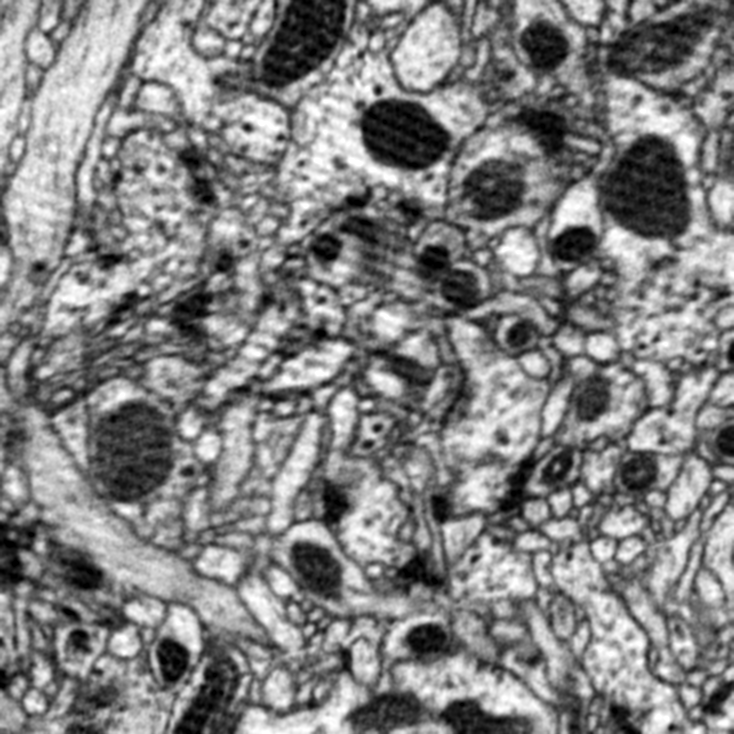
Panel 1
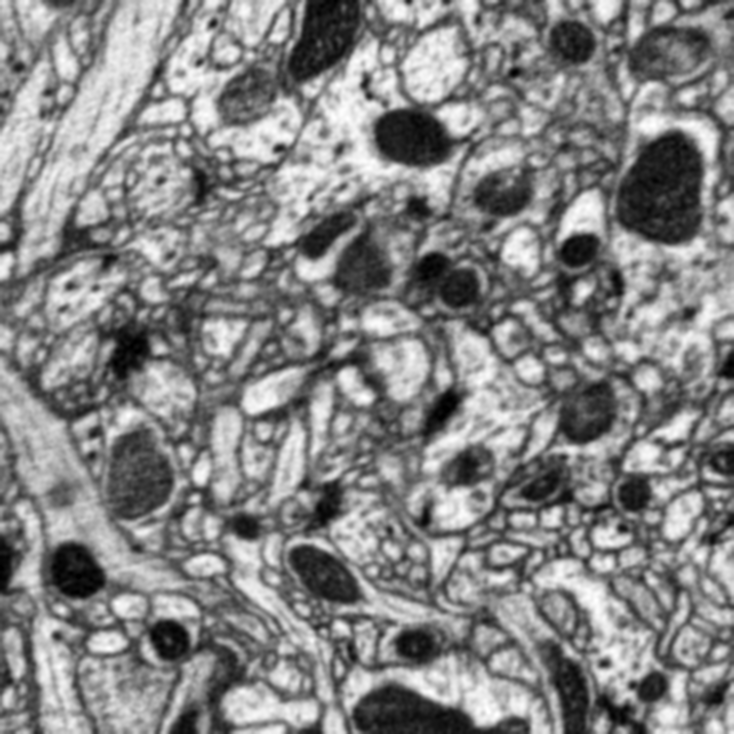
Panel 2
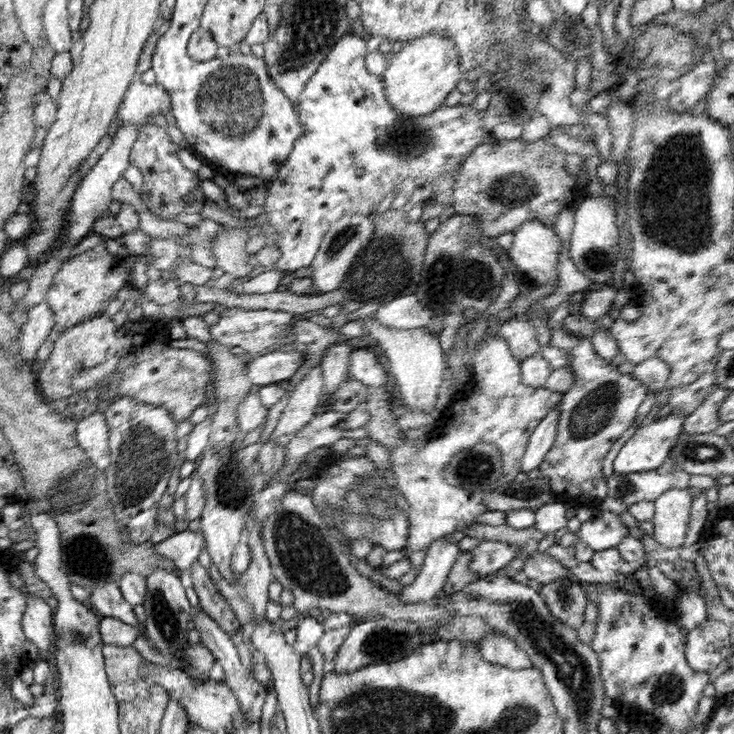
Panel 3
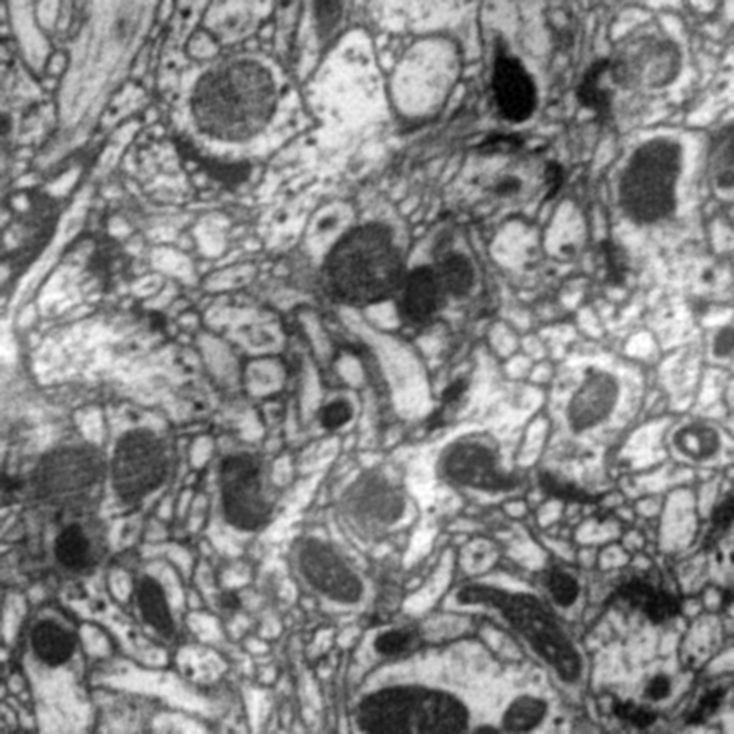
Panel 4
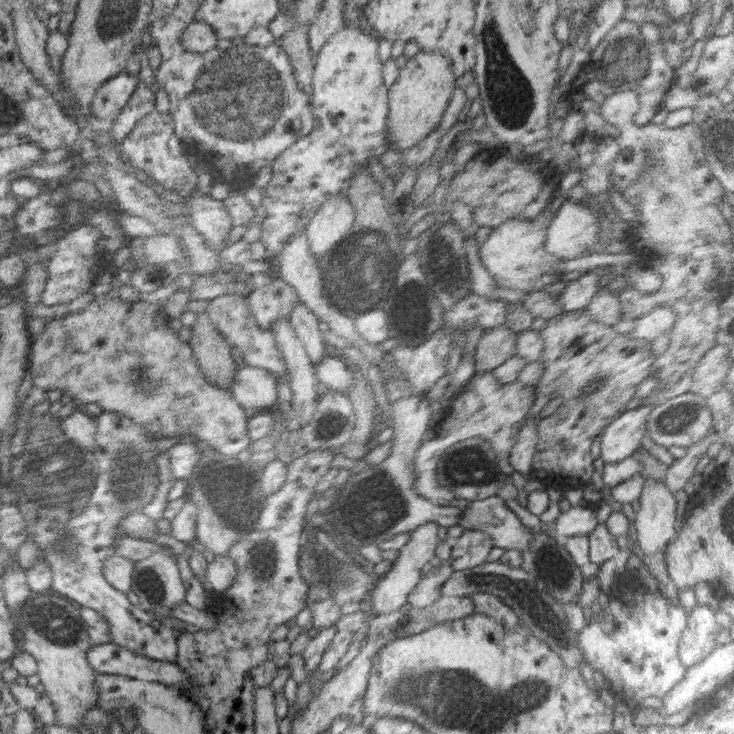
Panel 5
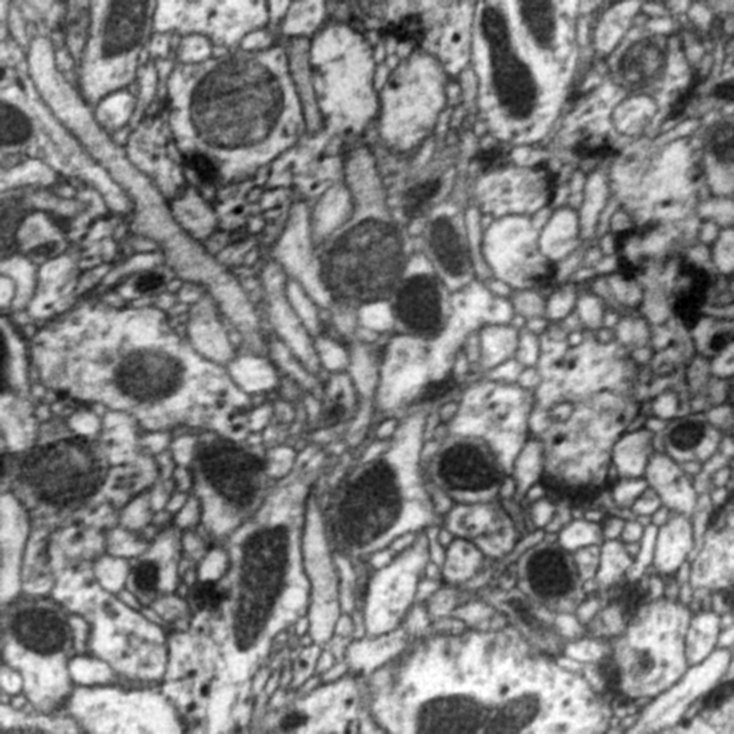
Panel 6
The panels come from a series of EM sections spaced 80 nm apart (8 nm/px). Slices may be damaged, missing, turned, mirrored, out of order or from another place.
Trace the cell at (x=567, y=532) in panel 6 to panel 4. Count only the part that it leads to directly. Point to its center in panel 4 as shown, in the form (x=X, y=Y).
(x=603, y=527)

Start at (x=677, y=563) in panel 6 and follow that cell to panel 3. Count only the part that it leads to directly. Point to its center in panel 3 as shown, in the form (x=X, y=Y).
(x=672, y=512)

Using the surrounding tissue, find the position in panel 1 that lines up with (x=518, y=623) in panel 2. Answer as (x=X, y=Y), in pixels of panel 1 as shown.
(x=523, y=614)

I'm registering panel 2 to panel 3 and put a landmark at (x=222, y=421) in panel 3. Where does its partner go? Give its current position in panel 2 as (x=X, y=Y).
(x=221, y=459)

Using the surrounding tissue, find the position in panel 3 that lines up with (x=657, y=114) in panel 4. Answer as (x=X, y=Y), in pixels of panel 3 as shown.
(x=676, y=107)

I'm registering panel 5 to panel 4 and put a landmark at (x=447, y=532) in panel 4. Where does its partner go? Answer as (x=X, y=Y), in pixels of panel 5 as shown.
(x=451, y=525)

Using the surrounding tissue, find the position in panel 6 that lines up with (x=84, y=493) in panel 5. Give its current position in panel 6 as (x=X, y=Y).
(x=92, y=489)

